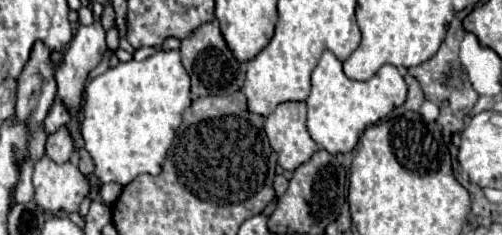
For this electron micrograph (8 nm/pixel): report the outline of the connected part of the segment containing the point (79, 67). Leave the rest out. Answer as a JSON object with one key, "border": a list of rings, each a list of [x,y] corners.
{"border":[[[93,22],[93,24],[89,24],[89,26],[79,26],[79,30],[77,30],[77,34],[73,36],[69,48],[65,50],[63,64],[55,70],[55,82],[57,82],[57,88],[59,88],[59,98],[61,98],[61,100],[71,108],[71,112],[73,112],[73,118],[71,118],[71,122],[67,124],[73,138],[75,138],[75,130],[77,130],[75,114],[77,114],[77,110],[79,110],[81,90],[83,90],[83,86],[85,86],[85,80],[87,80],[89,72],[101,62],[105,50],[107,50],[107,44],[105,44],[105,28],[101,26],[101,22]]]}

